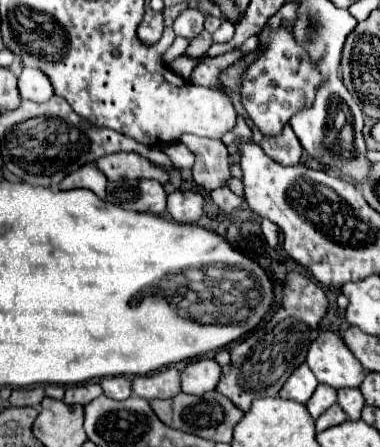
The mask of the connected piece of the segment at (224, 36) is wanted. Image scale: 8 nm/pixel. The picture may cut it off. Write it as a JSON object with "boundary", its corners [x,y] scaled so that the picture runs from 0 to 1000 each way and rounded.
{"boundary":[[[589,45],[584,58],[558,76],[563,94],[579,94],[579,98],[584,98],[584,94],[600,94],[611,81],[616,81],[616,58],[611,58],[600,45]]]}

